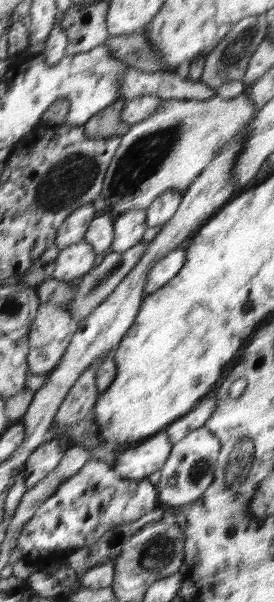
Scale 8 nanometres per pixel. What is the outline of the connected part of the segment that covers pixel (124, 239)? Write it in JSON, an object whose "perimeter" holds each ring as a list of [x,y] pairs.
{"perimeter":[[[141,209],[130,210],[114,219],[112,251],[122,253],[130,250],[142,239],[144,231],[148,229],[146,212],[147,210]]]}

